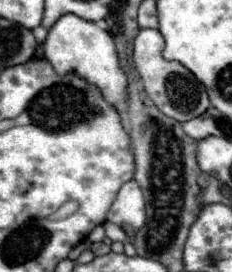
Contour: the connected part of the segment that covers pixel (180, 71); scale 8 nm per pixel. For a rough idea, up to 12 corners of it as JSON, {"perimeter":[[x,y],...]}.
{"perimeter":[[140,29],[134,65],[148,97],[180,123],[210,107],[182,63],[162,57],[158,29]]}

